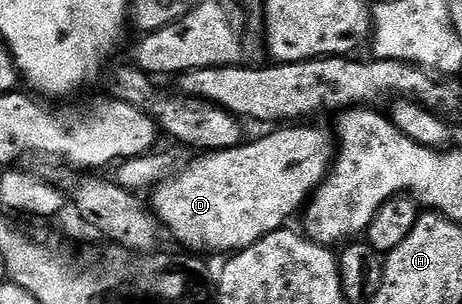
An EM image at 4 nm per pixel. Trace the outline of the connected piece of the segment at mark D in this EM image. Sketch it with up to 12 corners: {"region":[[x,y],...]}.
{"region":[[280,126],[205,151],[151,189],[188,250],[281,231],[328,175],[334,140]]}

